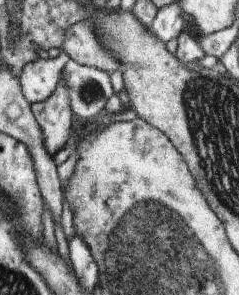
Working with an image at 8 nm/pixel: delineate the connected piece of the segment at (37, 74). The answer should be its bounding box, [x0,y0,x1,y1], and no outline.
[20,50,69,103]

